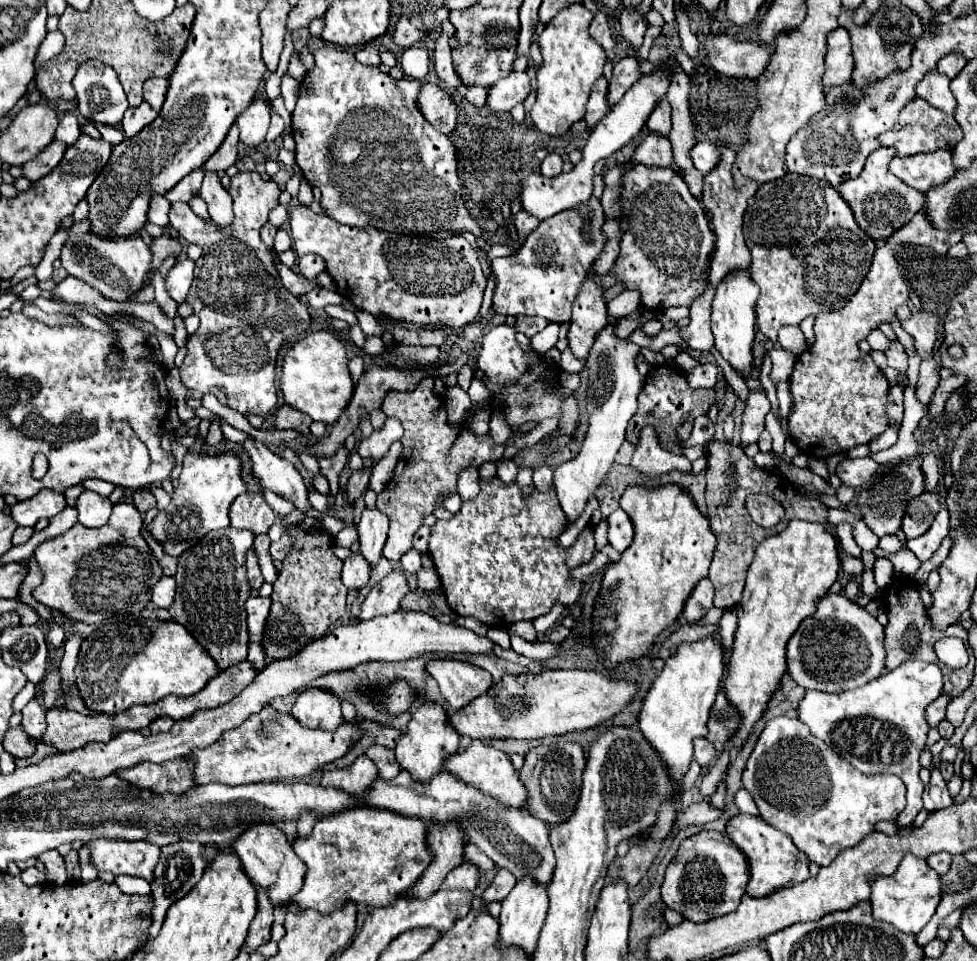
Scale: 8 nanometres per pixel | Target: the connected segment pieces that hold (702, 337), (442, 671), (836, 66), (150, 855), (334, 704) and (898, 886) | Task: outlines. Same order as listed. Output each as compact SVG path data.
M708 285L708 289L690 307L690 323L680 329L680 337L688 343L690 349L710 351L714 345L710 331L712 299L714 299L714 289L712 285Z
M430 659L426 671L436 679L440 693L452 711L458 711L472 699L484 695L492 685L492 675L488 671L466 661Z
M838 27L828 35L828 49L826 49L826 71L822 75L822 85L842 85L852 77L852 47L850 35L844 27Z
M94 839L86 847L90 849L90 863L98 871L142 877L146 881L152 881L154 867L160 859L160 849L148 841Z
M308 689L296 697L292 707L294 719L308 729L322 729L322 731L336 731L340 723L344 723L340 701L322 689Z
M906 855L900 863L900 869L888 877L876 877L872 881L870 903L874 909L876 921L886 921L902 933L920 933L920 929L930 921L938 903L942 899L942 881L940 875L924 861L914 855Z

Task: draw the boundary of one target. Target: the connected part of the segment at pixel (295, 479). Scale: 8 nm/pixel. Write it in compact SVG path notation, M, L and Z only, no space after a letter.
M248 439L242 445L254 463L254 477L262 483L262 487L294 503L296 511L306 515L312 505L308 501L306 485L298 469L288 459L272 453L264 443L256 439Z

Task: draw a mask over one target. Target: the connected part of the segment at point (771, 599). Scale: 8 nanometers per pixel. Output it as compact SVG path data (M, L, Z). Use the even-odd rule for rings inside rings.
M790 521L788 527L764 539L756 547L754 561L748 569L746 587L738 611L738 629L734 639L734 651L728 663L728 677L724 681L726 697L742 715L740 729L728 741L726 751L712 765L708 775L702 777L700 793L710 797L716 785L726 777L730 765L730 747L744 745L746 737L752 733L754 723L762 717L772 693L786 671L786 643L798 629L806 615L812 615L816 601L830 589L836 581L840 569L840 555L836 547L836 537L820 523L810 521Z

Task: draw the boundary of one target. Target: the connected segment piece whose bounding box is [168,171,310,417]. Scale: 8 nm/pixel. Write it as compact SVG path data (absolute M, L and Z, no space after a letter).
M246 171L232 177L228 193L234 199L234 223L232 227L218 229L212 221L206 223L198 215L192 213L188 203L172 203L170 205L170 225L180 233L188 243L196 243L204 249L204 255L196 261L194 283L188 293L188 303L194 307L194 315L200 319L200 327L188 339L188 355L180 365L182 383L188 389L208 393L212 387L226 387L228 405L240 413L254 413L258 417L268 417L274 409L276 397L276 357L284 341L302 335L310 325L308 307L288 293L274 269L272 249L266 247L260 239L260 227L268 221L268 213L278 205L280 189L270 179L264 181L258 173Z

